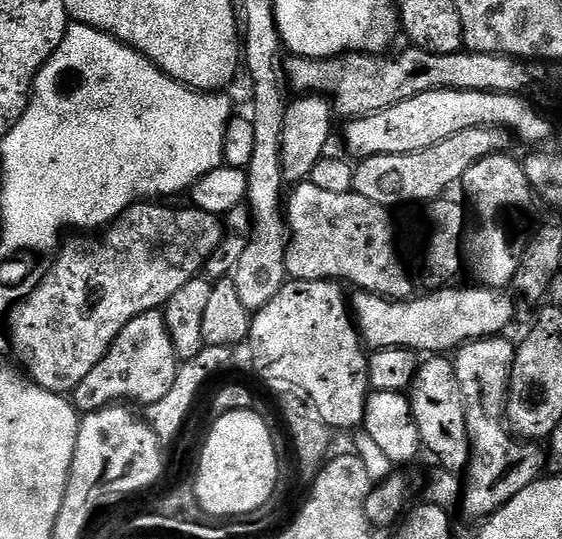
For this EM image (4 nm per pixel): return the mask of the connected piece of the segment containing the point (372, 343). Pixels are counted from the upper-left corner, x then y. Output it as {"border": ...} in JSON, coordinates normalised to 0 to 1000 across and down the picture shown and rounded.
{"border":[[[847,536],[778,538],[763,553],[737,551],[715,560],[694,560],[667,544],[635,542],[630,553],[626,547],[625,575],[648,640],[658,651],[744,649],[749,657],[792,660],[797,649],[811,653],[829,635],[854,635],[859,627],[897,622],[899,610],[913,597],[913,560],[904,544]]]}

